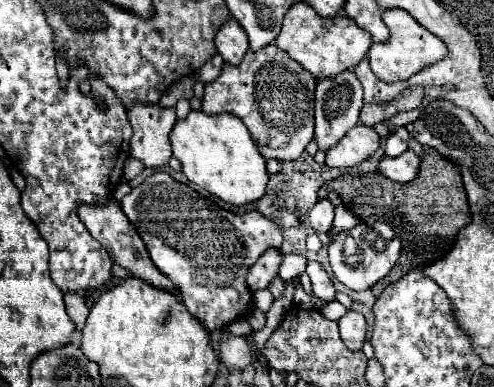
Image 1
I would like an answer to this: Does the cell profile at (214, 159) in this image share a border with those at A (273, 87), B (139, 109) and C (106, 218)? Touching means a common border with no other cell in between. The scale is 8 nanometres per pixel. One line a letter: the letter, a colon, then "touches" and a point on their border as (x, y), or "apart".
A: touches (244, 124)
B: touches (170, 139)
C: apart

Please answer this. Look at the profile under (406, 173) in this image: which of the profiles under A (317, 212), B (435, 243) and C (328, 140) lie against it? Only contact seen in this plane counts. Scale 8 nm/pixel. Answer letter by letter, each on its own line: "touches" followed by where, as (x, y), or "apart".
A: apart
B: touches (398, 181)
C: apart

